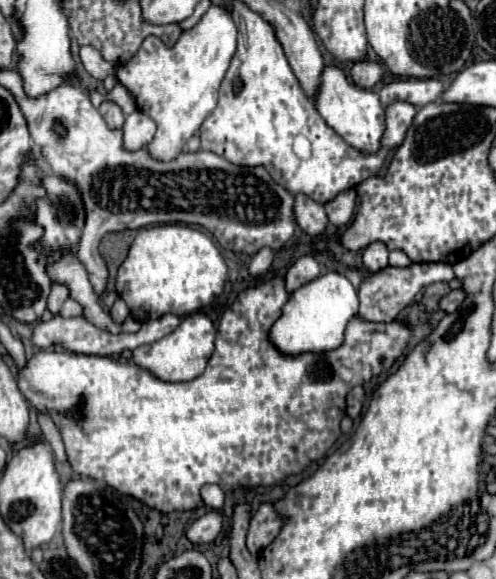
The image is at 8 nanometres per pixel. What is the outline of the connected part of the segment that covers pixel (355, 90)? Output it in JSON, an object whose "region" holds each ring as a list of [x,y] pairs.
{"region":[[[326,65],[322,71],[322,85],[318,85],[318,93],[314,93],[312,101],[326,125],[330,125],[348,145],[368,153],[378,151],[380,135],[384,131],[384,107],[376,91],[362,89],[350,83],[350,79],[340,67]]]}

